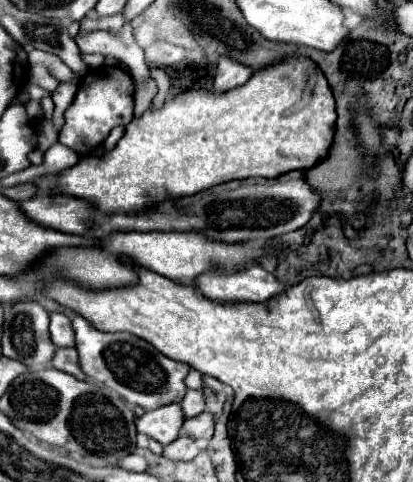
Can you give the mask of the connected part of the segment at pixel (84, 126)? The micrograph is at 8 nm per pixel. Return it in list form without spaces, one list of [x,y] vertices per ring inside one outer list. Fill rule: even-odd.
[[[95,67],[89,69],[81,81],[73,103],[65,111],[65,125],[59,133],[59,141],[75,149],[81,157],[87,157],[89,151],[99,147],[109,131],[117,125],[127,125],[133,119],[133,93],[135,81],[121,67]]]

